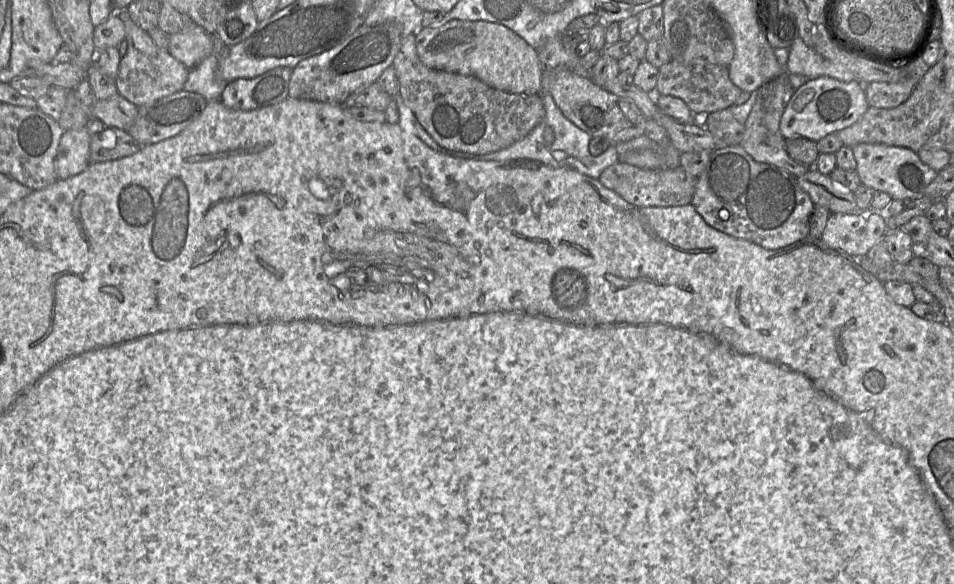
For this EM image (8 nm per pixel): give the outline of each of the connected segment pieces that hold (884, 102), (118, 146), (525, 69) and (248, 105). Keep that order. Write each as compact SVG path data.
M907 75L895 83L870 82L865 85L865 96L869 107L891 109L901 105L911 95L920 77Z
M91 119L89 163L112 161L136 153L141 146L126 131Z
M451 19L440 25L421 27L415 33L415 45L420 61L428 68L473 76L508 93L540 94L544 66L537 50L502 24Z
M277 67L254 78L239 78L223 88L220 102L229 109L252 111L288 98L292 68Z

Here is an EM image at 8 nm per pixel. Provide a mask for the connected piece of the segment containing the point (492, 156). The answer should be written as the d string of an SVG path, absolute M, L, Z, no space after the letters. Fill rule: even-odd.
M549 92L543 95L543 104L545 107L545 116L528 135L502 150L480 155L480 160L531 160L554 168L571 168L583 175L596 179L600 177L601 173L607 167L619 161L619 156L615 146L610 146L607 150L597 156L591 155L589 152L589 142L592 137L563 115ZM546 128L554 130L556 135L554 143L546 141Z

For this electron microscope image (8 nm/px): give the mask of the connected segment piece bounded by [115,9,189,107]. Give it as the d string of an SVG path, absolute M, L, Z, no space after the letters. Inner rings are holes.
M126 9L118 14L125 26L127 49L121 57L115 78L117 93L136 107L141 107L183 90L189 69L170 55L167 49L158 48L149 33L131 20Z

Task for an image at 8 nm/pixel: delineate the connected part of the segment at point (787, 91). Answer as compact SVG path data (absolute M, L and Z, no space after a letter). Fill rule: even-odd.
M784 72L756 90L755 103L744 123L744 134L740 146L755 161L782 168L799 177L811 167L792 159L785 146L785 138L780 132L781 116L794 93L788 72Z

